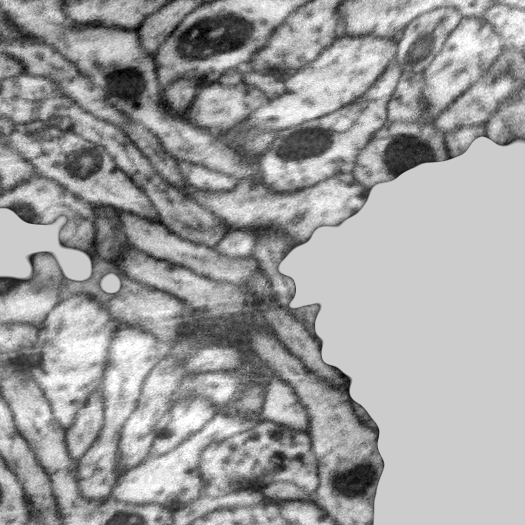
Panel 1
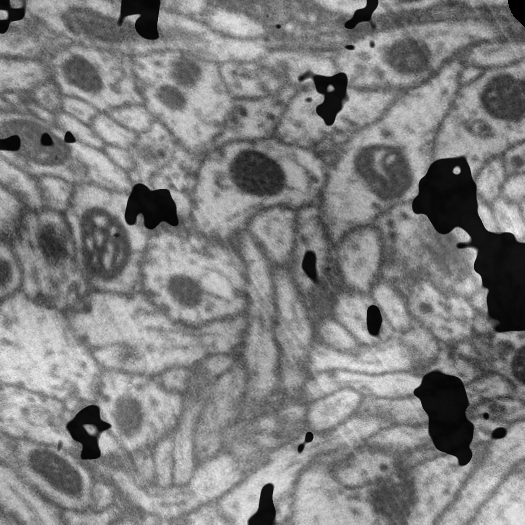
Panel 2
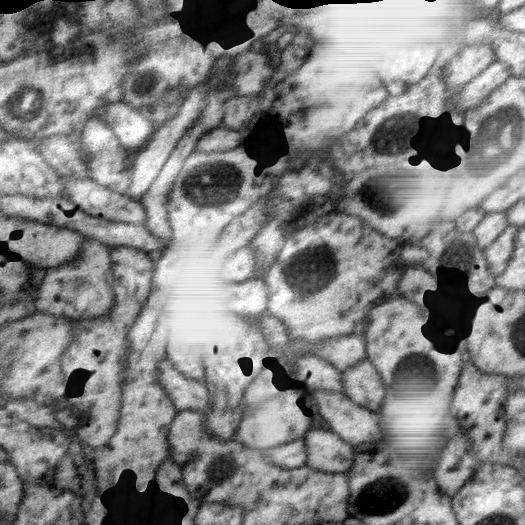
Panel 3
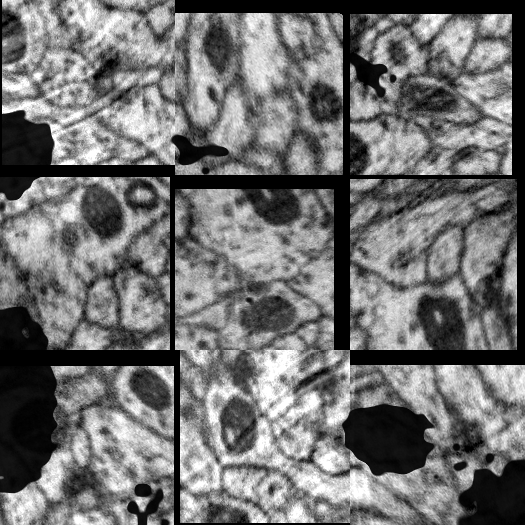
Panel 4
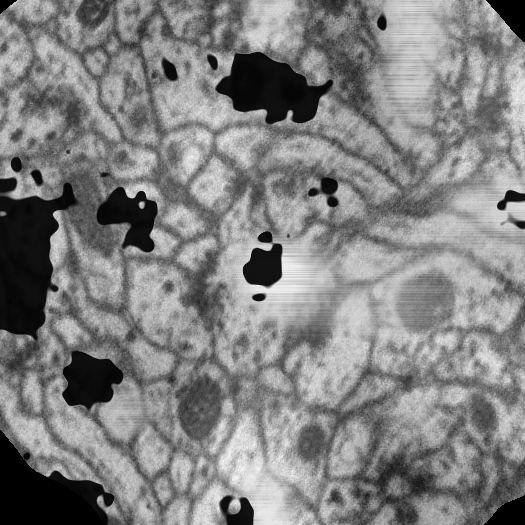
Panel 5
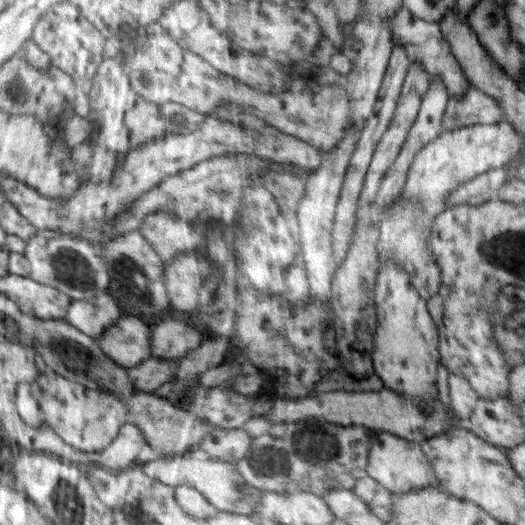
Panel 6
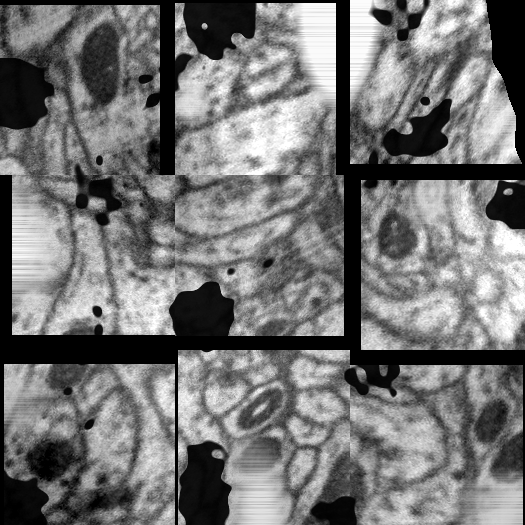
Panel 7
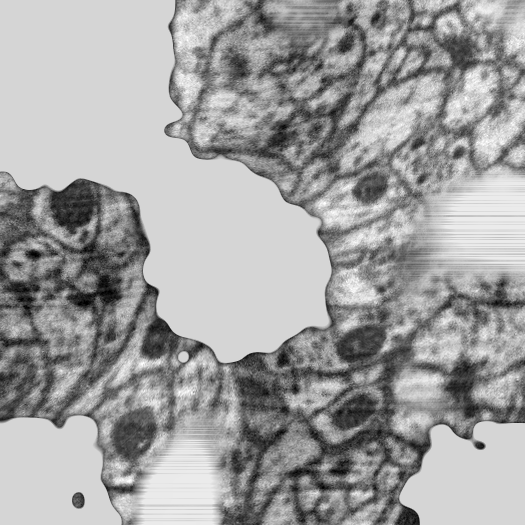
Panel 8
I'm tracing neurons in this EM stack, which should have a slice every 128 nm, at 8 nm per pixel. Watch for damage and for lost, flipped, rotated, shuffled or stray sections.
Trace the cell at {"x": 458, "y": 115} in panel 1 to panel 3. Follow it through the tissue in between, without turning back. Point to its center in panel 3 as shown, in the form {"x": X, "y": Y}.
{"x": 489, "y": 80}

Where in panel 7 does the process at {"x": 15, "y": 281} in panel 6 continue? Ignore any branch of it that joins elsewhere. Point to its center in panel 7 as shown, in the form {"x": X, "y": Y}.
{"x": 304, "y": 462}

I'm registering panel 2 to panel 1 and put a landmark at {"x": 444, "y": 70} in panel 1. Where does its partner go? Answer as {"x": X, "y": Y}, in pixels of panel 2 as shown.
{"x": 18, "y": 229}

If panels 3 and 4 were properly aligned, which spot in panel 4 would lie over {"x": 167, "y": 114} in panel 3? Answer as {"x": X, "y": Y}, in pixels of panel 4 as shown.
{"x": 117, "y": 404}

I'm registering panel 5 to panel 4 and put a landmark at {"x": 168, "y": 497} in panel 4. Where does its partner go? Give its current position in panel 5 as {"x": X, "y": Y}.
{"x": 470, "y": 424}

